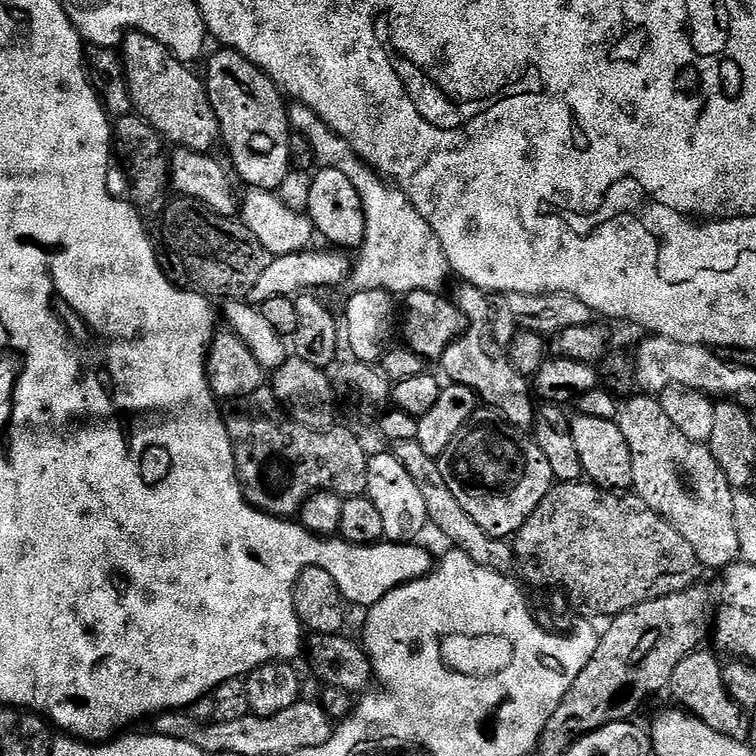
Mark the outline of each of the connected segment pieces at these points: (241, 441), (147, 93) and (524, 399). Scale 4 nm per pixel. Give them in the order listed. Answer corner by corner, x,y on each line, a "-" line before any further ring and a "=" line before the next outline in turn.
264,386
244,400
242,406
225,417
225,426
237,446
233,449
237,480
249,505
269,516
292,518
315,492
332,489
341,498
367,493
369,453
364,452
354,433
312,431
283,413
268,413
274,398
=
129,32
124,37
122,51
124,51
122,73
128,80
128,93
132,95
135,115
141,116
169,145
189,148
194,152
211,153
212,147
220,140
220,127
208,101
208,90
204,86
203,79
197,73
195,76
185,61
177,60
169,48
162,46
162,42
150,38
150,34
=
469,315
469,328
449,345
438,364
439,367
444,367
451,383
461,384
476,393
483,403
485,400
494,411
501,412
513,424
513,429
533,427
538,416
535,406
532,405
533,389
526,377
518,374
514,366
510,366
505,345
502,340
500,344
495,326
486,317

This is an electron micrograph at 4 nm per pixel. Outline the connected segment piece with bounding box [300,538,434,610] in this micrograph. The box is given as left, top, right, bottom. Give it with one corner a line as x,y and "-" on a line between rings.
320,538
318,554
300,554
300,556
305,570
308,570
308,560
320,560
321,570
330,578
334,578
341,597
349,605
357,604
361,610
367,610
401,586
419,581
429,575
434,564
434,556
432,560
431,554
418,545
419,543
416,542
349,544
343,538

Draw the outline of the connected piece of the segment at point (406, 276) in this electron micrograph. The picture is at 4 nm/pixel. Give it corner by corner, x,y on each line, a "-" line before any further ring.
288,104
288,123
291,131
295,135
297,132
312,147
317,165
342,170
342,174
354,182
354,190
358,192
364,211
364,243
358,252
360,261
357,264
355,261
350,272
351,287
358,292
382,290
393,294
422,294
440,287
450,276
448,259
442,248
438,248
439,239
434,230
408,201
408,196
381,179
322,117
305,104

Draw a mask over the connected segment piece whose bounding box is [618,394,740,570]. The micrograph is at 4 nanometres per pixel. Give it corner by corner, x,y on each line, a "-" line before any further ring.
636,394
628,405
619,409
618,423
622,430
622,438
626,438
626,446
630,446
632,459
632,488
644,501
645,509
658,513
690,546
694,546
694,554
705,569
717,568
723,570
729,564
740,560
740,547
738,546
738,530
734,530
734,510
732,509
733,489
730,487
726,474
714,462
712,452
707,443
691,441
686,438
670,422
670,418
663,413
659,399
651,395

